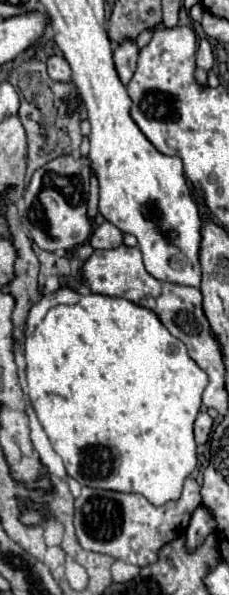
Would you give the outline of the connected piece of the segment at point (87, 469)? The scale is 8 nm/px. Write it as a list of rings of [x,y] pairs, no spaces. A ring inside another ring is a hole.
[[[62,285],[54,293],[50,293],[50,289],[44,287],[40,301],[30,309],[28,319],[26,319],[24,357],[26,357],[26,379],[28,379],[30,403],[36,411],[54,451],[64,459],[66,471],[72,479],[76,479],[80,485],[86,485],[86,487],[110,489],[110,491],[122,491],[122,493],[126,493],[126,481],[128,481],[132,493],[144,495],[154,505],[162,505],[170,499],[178,499],[178,495],[182,493],[182,483],[184,483],[186,475],[190,475],[198,465],[192,425],[194,425],[194,419],[202,405],[200,397],[208,383],[208,375],[196,365],[196,361],[192,361],[188,357],[186,345],[180,339],[176,339],[174,335],[170,335],[170,331],[164,327],[164,323],[160,321],[160,317],[154,311],[144,309],[144,307],[130,303],[126,299],[120,299],[120,297],[94,295],[94,293],[80,295],[68,285]]]

